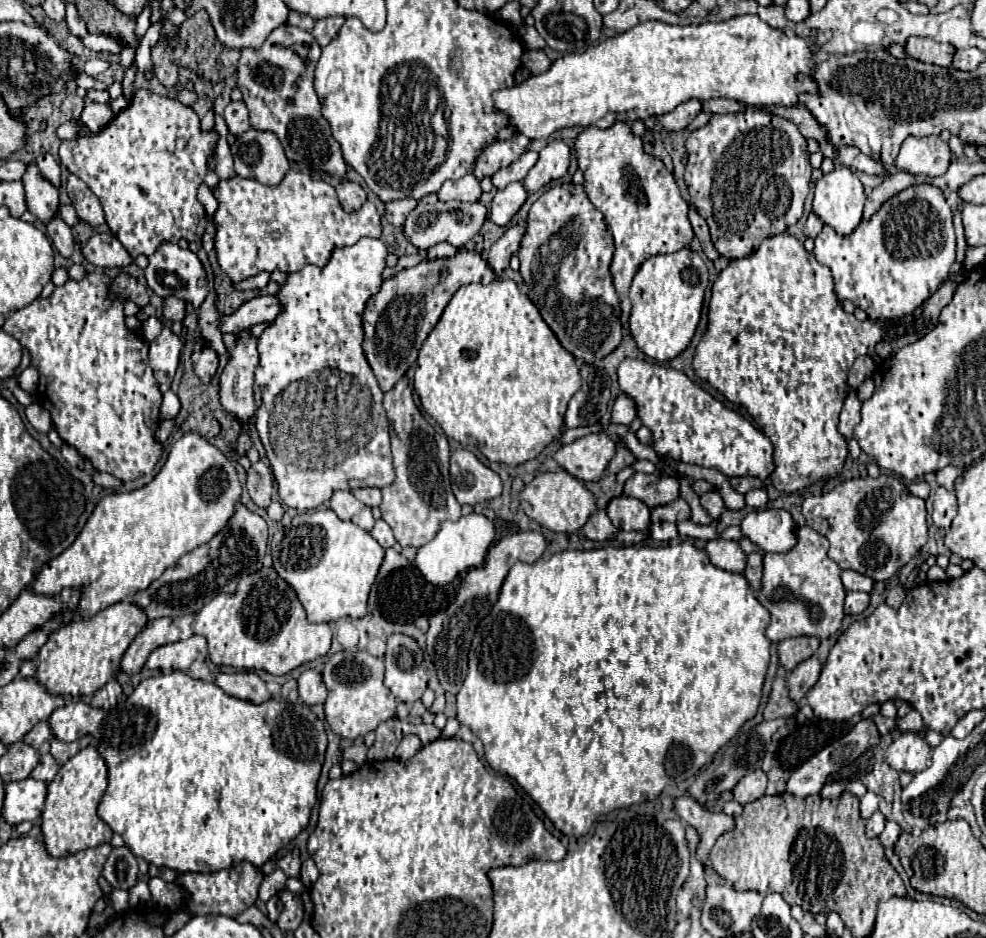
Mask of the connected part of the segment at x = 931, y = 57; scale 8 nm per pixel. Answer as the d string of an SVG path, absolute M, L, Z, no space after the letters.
M923 36L909 38L905 48L913 58L927 64L937 64L937 66L951 66L955 56L955 46L941 44L933 38L923 38Z

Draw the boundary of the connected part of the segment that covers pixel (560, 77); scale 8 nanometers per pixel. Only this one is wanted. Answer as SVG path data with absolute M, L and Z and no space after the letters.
M737 16L731 18L729 22L705 22L699 26L671 26L671 24L663 24L657 20L649 20L649 22L641 22L635 28L617 34L613 38L603 40L601 44L585 50L585 52L573 52L573 54L565 54L561 58L557 58L555 62L551 62L551 68L543 74L533 74L527 80L523 80L521 84L515 84L511 88L505 90L497 90L493 92L493 100L495 100L495 110L503 112L509 120L509 128L513 128L519 134L525 134L529 140L539 140L539 138L549 138L553 132L561 130L561 128L569 128L569 126L581 126L581 128L589 128L589 126L597 126L597 128L609 128L613 126L617 120L621 122L633 122L633 120L645 120L649 116L661 116L671 112L675 106L679 106L681 102L687 102L691 98L697 100L711 100L711 98L733 98L739 100L745 106L793 106L797 104L797 96L801 92L817 92L817 86L811 78L811 68L813 68L813 60L811 56L815 54L815 44L809 38L801 38L801 36L793 36L793 34L785 34L783 30L771 28L769 24L765 24L759 16Z

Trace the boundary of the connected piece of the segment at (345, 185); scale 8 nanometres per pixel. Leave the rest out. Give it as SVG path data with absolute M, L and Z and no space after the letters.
M343 180L337 186L337 196L339 196L339 202L345 210L357 210L367 200L363 186L357 182L351 182L351 180Z

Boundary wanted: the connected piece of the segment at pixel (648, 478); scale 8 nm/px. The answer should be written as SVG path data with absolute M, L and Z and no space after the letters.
M635 472L629 482L625 482L625 496L639 498L649 508L669 504L679 498L677 478L665 474L641 474Z

